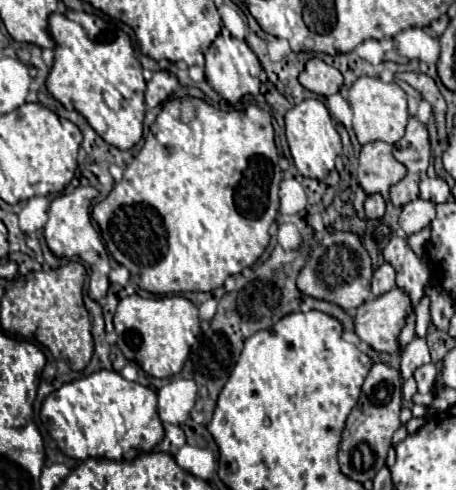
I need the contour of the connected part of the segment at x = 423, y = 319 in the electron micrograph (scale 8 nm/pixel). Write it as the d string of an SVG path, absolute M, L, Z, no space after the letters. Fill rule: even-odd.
M428 291L424 293L424 297L420 299L420 303L414 307L416 313L416 335L418 337L426 337L426 329L430 323L430 301L428 301Z

